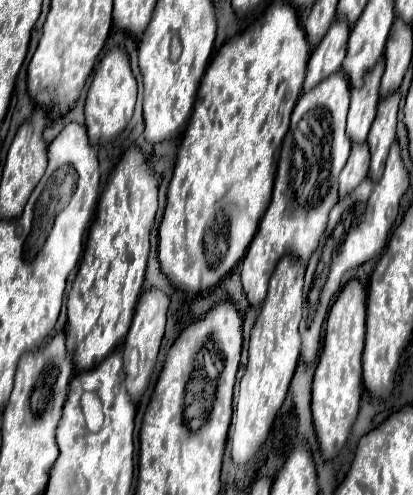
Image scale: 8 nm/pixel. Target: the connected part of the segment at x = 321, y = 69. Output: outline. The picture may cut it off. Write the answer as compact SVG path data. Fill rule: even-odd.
M336 18L322 42L314 48L308 72L304 80L304 92L312 90L318 82L326 80L330 74L338 72L342 68L342 62L346 58L346 46L348 46L348 34L350 26L346 18Z

